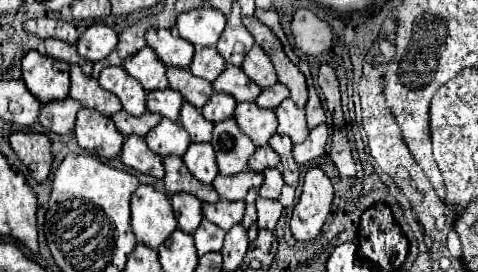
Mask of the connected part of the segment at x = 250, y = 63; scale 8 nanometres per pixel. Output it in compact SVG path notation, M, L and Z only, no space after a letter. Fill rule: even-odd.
M253 45L253 49L247 53L243 65L241 65L243 73L257 83L261 89L269 89L271 85L277 83L277 75L275 69L269 61L269 57L263 53L263 49L259 45Z

